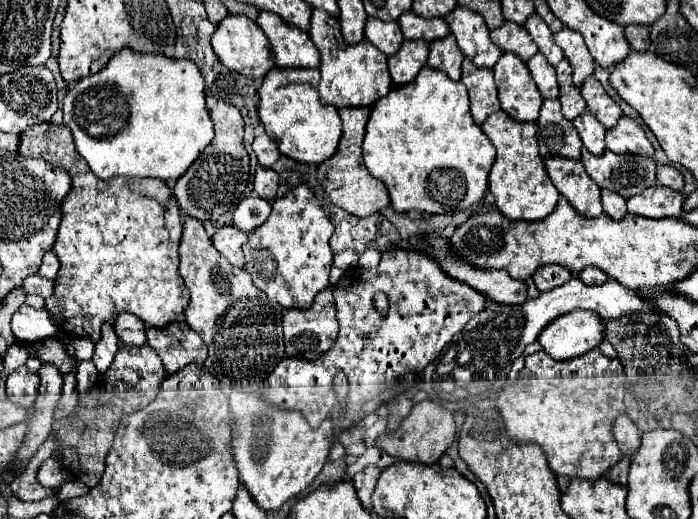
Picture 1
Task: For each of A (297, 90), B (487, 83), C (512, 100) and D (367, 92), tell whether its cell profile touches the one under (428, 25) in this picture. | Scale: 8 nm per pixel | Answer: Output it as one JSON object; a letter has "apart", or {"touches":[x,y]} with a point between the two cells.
{"A":"apart","B":"apart","C":"apart","D":"apart"}

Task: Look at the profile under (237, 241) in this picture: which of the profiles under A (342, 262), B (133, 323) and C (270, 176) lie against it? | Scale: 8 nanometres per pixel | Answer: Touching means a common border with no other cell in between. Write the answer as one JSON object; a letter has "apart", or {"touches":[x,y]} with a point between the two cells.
{"A":"apart","B":"apart","C":"apart"}

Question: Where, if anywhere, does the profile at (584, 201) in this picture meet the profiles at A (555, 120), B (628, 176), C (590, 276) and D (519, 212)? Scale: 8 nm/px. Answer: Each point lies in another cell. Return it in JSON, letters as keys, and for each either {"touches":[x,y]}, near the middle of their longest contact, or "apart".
{"A":{"touches":[562,156]},"B":{"touches":[588,175]},"C":"apart","D":{"touches":[550,178]}}

